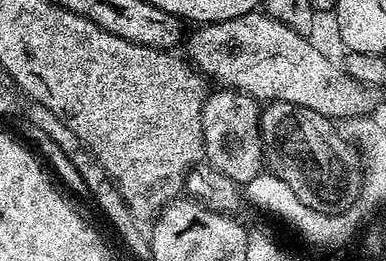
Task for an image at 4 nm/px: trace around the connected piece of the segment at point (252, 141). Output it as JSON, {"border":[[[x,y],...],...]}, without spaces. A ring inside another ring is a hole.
{"border":[[[217,89],[217,92],[206,94],[205,104],[201,109],[201,136],[205,146],[205,159],[208,166],[219,173],[231,177],[239,185],[250,183],[257,175],[262,174],[261,159],[261,113],[258,100],[245,94],[244,91]]]}

